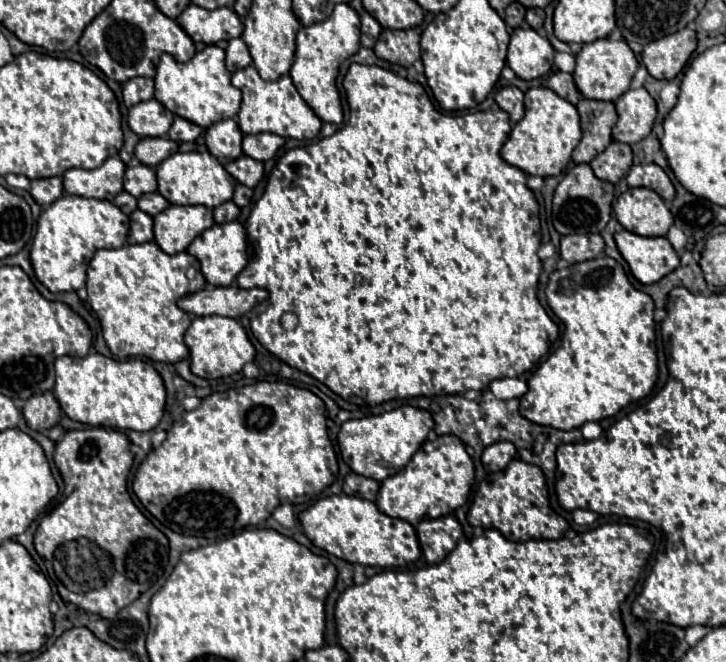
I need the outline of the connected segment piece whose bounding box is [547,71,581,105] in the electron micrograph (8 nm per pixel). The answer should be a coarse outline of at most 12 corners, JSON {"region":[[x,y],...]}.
{"region":[[551,73],[547,87],[577,105],[581,97],[571,73]]}

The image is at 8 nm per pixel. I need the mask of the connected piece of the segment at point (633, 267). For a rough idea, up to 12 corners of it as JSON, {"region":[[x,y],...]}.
{"region":[[621,229],[615,243],[631,275],[657,283],[679,267],[665,237]]}

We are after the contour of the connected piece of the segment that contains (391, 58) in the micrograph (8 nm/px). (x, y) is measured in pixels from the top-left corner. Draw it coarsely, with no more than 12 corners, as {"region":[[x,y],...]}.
{"region":[[383,29],[373,51],[409,67],[421,55],[415,29]]}

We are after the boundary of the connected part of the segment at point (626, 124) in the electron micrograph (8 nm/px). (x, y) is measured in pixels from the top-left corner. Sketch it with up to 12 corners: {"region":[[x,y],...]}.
{"region":[[629,89],[615,101],[613,141],[637,143],[651,133],[651,95]]}

